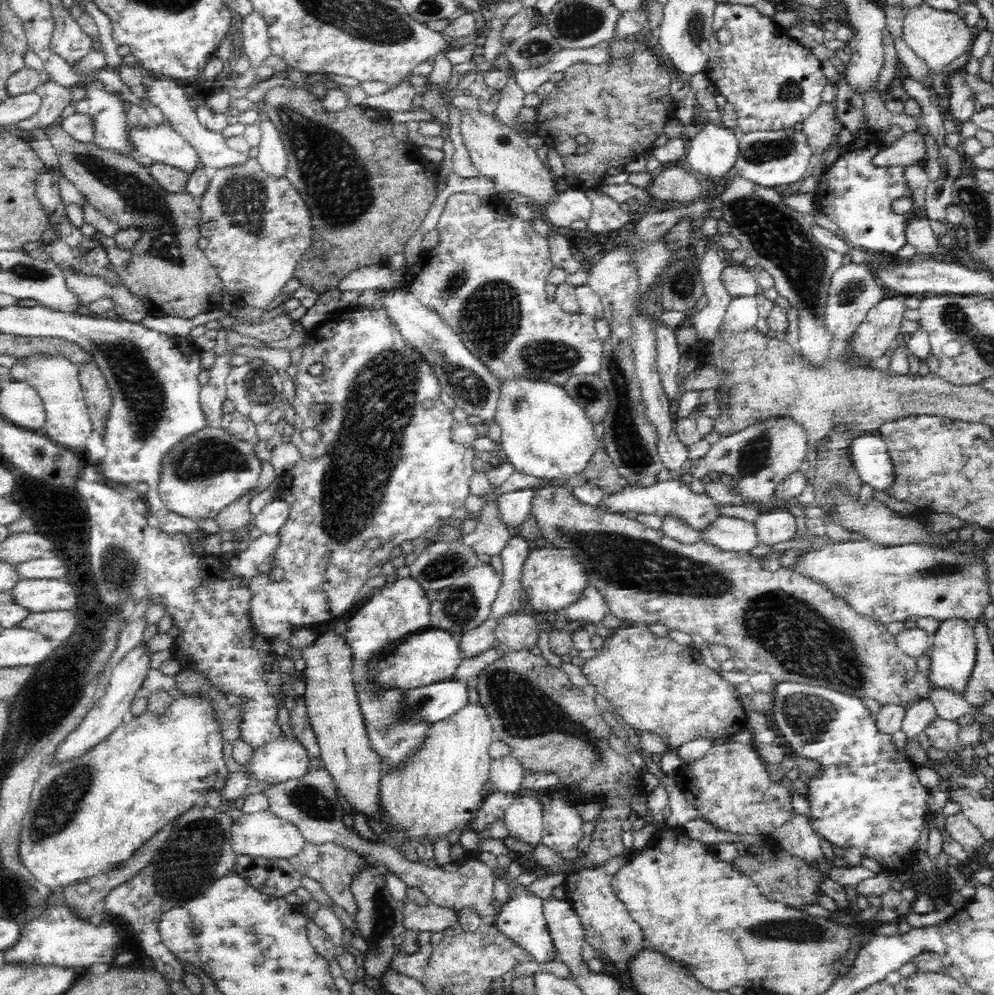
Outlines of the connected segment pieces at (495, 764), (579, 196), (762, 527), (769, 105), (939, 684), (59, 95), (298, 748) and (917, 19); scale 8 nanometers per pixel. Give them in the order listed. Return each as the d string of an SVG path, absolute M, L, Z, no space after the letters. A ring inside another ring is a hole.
M508 753L506 756L500 757L500 758L493 758L490 761L489 764L489 779L492 780L492 786L494 786L494 790L502 791L502 792L510 792L514 793L515 796L519 795L519 792L522 789L528 789L528 788L522 788L521 782L525 778L524 768L521 765L521 762L514 756L512 753Z
M569 188L558 193L558 196L546 207L546 216L554 228L569 227L575 220L587 222L592 210L592 203L586 193Z
M796 509L760 513L753 521L758 533L758 545L772 547L794 538L797 532L796 513Z
M720 4L716 6L716 10L714 10L713 16L713 32L712 36L709 38L709 58L708 65L704 73L708 75L708 78L714 83L716 86L717 93L722 94L726 98L726 104L723 106L723 109L732 120L734 120L736 126L740 128L742 134L758 131L773 131L780 129L787 129L790 132L792 131L792 126L794 124L801 123L805 118L808 118L810 114L812 114L818 106L822 103L820 96L822 96L822 90L824 90L824 86L828 84L828 79L822 73L822 62L818 60L818 58L812 54L811 50L801 46L801 44L792 37L788 36L786 33L786 29L774 23L774 19L771 16L763 15L760 13L754 5L724 5ZM722 28L728 28L730 32L732 32L732 42L728 42L728 44L722 44L720 40L718 40L718 32L722 30Z
M958 618L942 622L933 636L933 650L930 655L930 672L926 678L931 690L951 690L964 697L969 677L976 666L976 637L972 623Z
M51 77L46 83L38 86L35 91L42 95L42 106L30 118L18 122L18 126L22 130L29 131L53 124L62 114L62 110L73 102L70 88L56 84Z
M284 730L260 745L251 756L248 767L252 777L266 784L280 784L304 778L310 772L308 749Z
M922 2L920 6L907 8L902 24L902 40L906 46L923 60L932 72L935 79L940 81L940 72L956 58L968 53L971 49L971 32L966 23L955 12L936 10Z

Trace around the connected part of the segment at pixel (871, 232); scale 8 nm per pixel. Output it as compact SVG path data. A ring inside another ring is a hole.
M864 118L862 128L853 140L841 148L838 160L826 167L823 175L818 180L818 190L815 190L816 207L838 228L840 232L848 237L848 240L854 244L855 248L866 250L870 253L878 252L880 254L891 253L895 255L904 244L906 244L906 229L908 222L915 216L915 210L912 208L906 214L898 214L892 209L892 204L899 198L913 198L911 186L908 185L906 178L907 166L876 166L872 164L872 158L883 150L883 143L880 137L876 136L868 128L868 118Z

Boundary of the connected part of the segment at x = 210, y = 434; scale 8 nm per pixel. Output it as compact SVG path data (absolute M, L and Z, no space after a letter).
M205 427L172 445L160 460L158 494L166 511L194 520L212 518L258 482L262 470L254 448L223 428Z

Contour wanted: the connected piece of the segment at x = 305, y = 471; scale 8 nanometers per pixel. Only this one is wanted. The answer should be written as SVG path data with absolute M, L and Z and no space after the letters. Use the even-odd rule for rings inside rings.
M358 306L349 310L336 311L332 318L325 320L312 332L309 332L302 358L298 362L297 374L296 379L293 380L296 391L293 406L296 410L295 435L290 443L298 448L302 458L283 475L283 481L278 485L280 489L278 498L285 500L289 504L290 510L284 526L278 532L280 544L271 554L272 568L282 570L284 576L280 580L272 580L268 573L260 571L250 578L244 578L245 588L249 592L247 610L249 621L258 634L268 637L283 636L296 627L311 626L316 628L330 618L337 620L340 614L344 614L346 610L354 607L354 602L358 602L360 593L365 589L364 582L367 582L370 576L387 562L393 548L400 547L405 541L418 539L423 534L429 535L432 526L438 524L437 520L447 520L456 508L465 504L466 497L470 494L471 477L475 474L474 466L472 466L473 460L476 459L475 449L463 447L452 439L454 418L450 410L446 408L446 404L440 399L440 383L435 373L415 350L410 350L404 345L398 329L388 318L384 309L374 310ZM314 363L323 364L323 371L318 376L308 373L308 367ZM306 429L316 429L320 432L320 438L316 440L316 444L308 444L301 438L301 432ZM372 538L378 538L382 542L382 549L368 550L366 548L366 542Z

